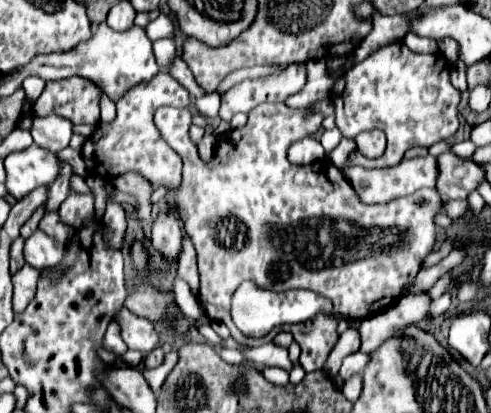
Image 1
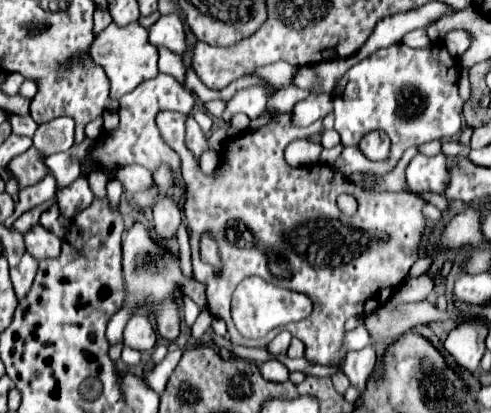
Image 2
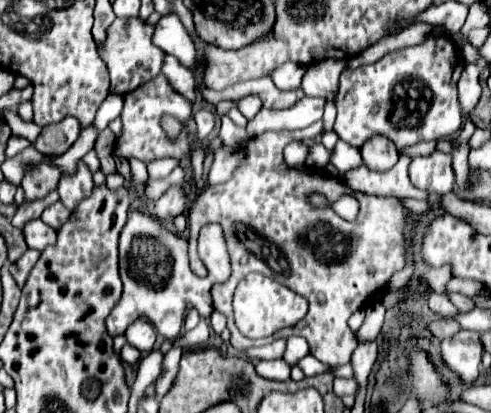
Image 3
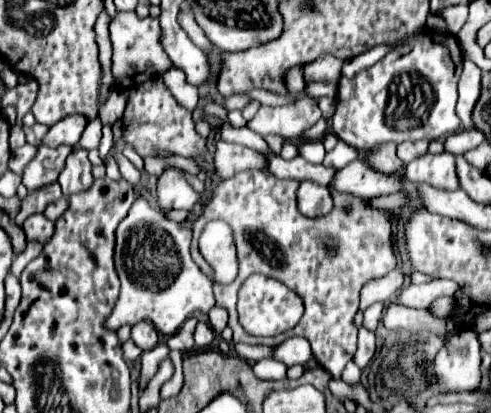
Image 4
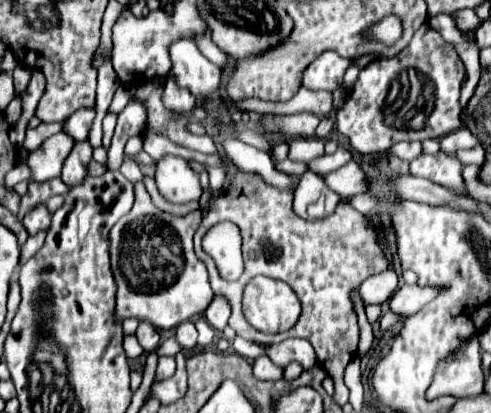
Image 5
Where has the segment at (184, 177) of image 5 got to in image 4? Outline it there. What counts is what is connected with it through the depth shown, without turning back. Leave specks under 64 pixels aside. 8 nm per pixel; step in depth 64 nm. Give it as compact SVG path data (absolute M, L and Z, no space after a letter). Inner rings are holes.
M166 170L158 178L158 206L162 210L192 208L198 202L198 192L182 178L180 170Z

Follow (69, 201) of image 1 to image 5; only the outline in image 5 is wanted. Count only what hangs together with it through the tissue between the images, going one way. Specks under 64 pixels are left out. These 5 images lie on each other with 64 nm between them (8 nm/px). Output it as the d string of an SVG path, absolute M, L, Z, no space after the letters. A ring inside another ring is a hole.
M76 142L70 156L64 162L62 168L62 180L68 188L74 188L76 184L82 184L88 176L88 164L92 160L92 146L88 142Z

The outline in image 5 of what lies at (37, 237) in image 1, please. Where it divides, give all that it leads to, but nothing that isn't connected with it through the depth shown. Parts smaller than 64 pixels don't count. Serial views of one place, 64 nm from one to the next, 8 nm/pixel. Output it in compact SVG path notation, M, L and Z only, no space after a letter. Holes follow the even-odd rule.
M44 204L36 206L24 216L22 224L24 224L24 228L28 230L30 236L34 236L38 232L48 232L48 228L50 228L50 212L46 210Z

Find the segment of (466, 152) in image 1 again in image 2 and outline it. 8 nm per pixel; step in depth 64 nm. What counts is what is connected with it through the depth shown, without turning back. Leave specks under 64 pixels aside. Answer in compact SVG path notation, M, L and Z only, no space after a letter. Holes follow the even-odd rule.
M442 142L442 153L444 153L445 155L461 156L463 158L466 158L468 157L470 150L470 147L461 145L458 142Z

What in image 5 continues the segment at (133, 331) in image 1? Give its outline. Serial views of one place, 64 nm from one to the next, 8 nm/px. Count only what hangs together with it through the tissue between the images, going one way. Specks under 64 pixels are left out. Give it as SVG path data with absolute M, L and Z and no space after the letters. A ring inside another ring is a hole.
M140 322L140 324L138 324L136 338L138 338L140 346L142 346L146 352L156 350L156 348L158 348L158 342L160 342L158 330L156 330L152 324L148 324L148 322Z

